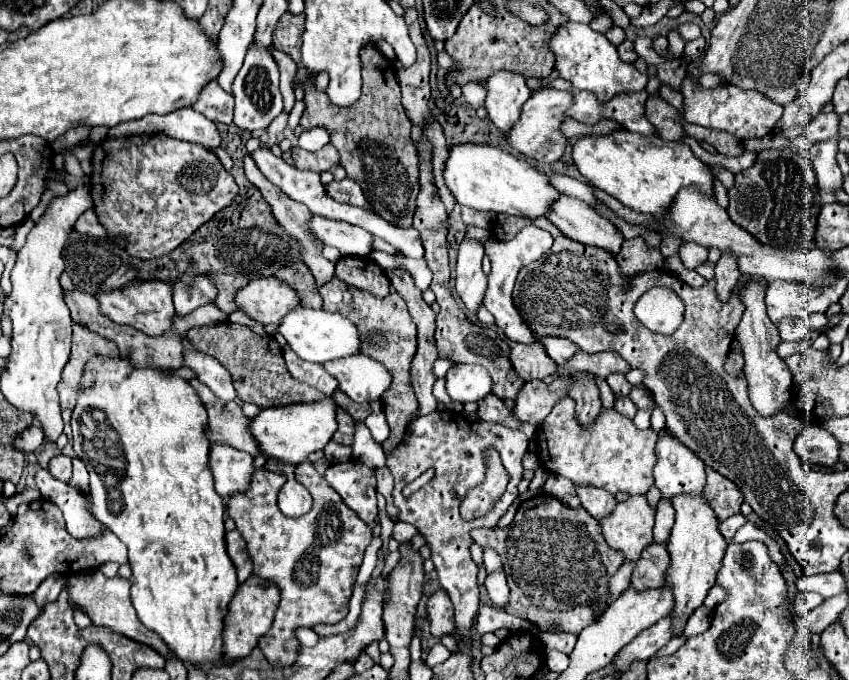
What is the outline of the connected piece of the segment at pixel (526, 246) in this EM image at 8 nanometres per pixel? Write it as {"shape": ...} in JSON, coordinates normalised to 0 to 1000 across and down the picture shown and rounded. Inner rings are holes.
{"shape":[[[621,331],[602,354],[588,354],[578,350],[571,354],[570,359],[571,372],[576,375],[578,382],[578,401],[576,401],[576,419],[574,419],[574,431],[569,437],[569,449],[583,466],[585,481],[590,481],[602,501],[628,504],[630,496],[623,487],[623,481],[616,475],[614,463],[607,457],[607,449],[604,449],[604,440],[602,440],[602,428],[604,428],[604,419],[607,419],[611,396],[618,393],[625,384],[633,384],[637,375],[642,375],[649,366],[649,360],[651,360],[651,349],[644,340],[640,340],[640,337],[630,334],[630,331]]]}

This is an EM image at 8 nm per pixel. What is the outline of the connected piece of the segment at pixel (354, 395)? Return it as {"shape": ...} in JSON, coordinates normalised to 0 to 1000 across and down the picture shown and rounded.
{"shape":[[[420,519],[420,525],[402,525],[395,531],[385,531],[385,534],[380,534],[380,543],[399,560],[399,572],[404,578],[409,578],[418,593],[435,593],[437,587],[444,590],[461,566],[458,546],[449,534],[439,531],[437,525],[432,525],[428,519]]]}

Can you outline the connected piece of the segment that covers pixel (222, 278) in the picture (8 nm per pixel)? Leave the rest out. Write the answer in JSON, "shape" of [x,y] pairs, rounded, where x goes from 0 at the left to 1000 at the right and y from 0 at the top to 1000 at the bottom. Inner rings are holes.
{"shape":[[[244,401],[244,407],[251,413],[251,419],[256,422],[256,440],[251,443],[260,457],[272,460],[277,457],[277,428],[282,422],[286,422],[291,416],[289,407],[274,407],[274,404],[265,404],[265,401]]]}

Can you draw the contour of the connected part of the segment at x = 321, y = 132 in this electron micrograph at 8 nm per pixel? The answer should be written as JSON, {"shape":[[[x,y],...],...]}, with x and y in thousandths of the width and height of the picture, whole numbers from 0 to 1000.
{"shape":[[[369,187],[352,199],[352,216],[362,222],[373,222],[385,210],[388,210],[388,196],[380,187]]]}

